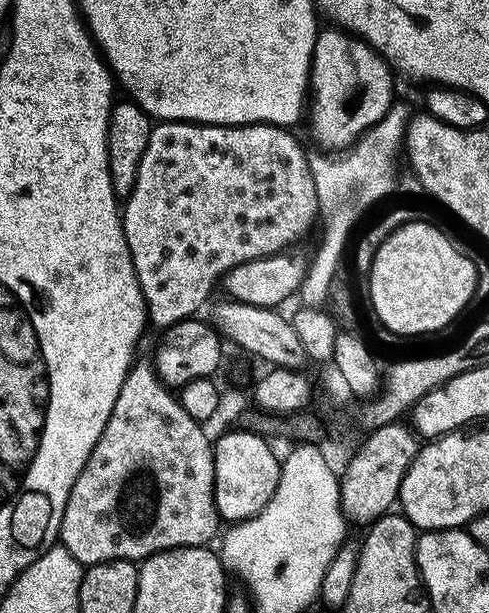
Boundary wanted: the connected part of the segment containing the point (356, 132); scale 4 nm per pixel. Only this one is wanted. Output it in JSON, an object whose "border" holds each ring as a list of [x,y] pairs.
{"border":[[[321,28],[316,34],[312,52],[310,86],[310,117],[312,137],[324,151],[345,150],[363,132],[374,127],[394,102],[392,95],[393,70],[387,61],[369,47],[362,37],[355,37],[347,29]]]}

